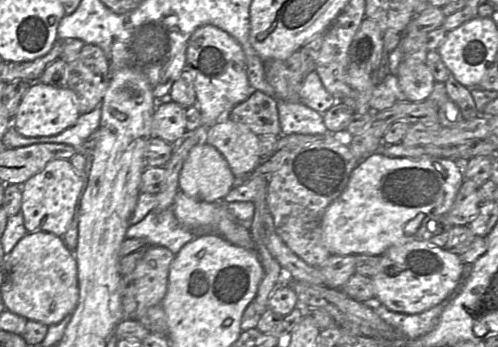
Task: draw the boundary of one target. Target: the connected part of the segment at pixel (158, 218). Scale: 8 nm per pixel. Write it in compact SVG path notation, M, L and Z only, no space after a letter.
M173 206L152 210L143 220L130 225L126 232L126 238L145 238L149 245L166 247L174 255L195 237L195 232L179 223Z

